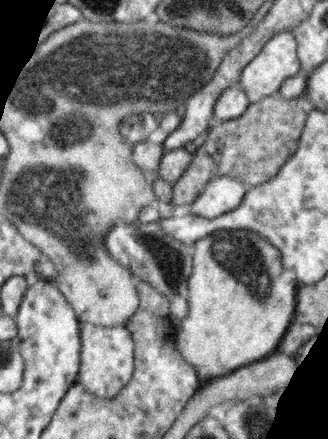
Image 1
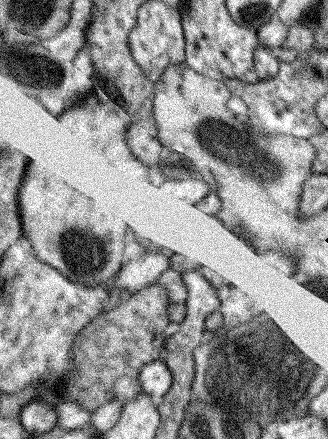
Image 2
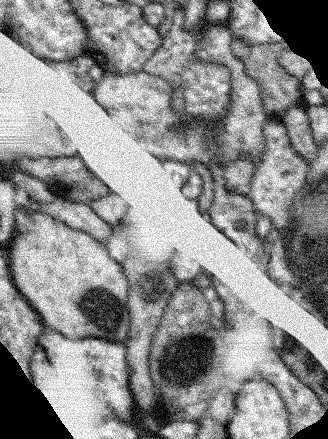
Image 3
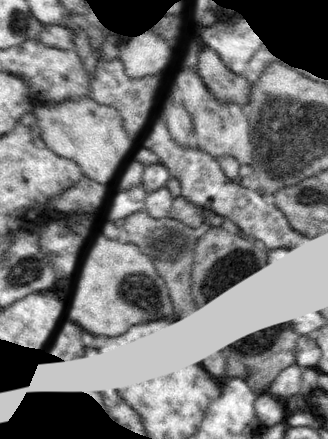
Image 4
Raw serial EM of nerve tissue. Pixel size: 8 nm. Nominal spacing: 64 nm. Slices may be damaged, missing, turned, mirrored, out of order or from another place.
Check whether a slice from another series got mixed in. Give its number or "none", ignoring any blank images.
none

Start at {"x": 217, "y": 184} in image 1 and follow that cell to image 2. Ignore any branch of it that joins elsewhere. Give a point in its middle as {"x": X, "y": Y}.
{"x": 137, "y": 276}

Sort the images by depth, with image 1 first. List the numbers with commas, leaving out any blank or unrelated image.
1, 2, 3, 4

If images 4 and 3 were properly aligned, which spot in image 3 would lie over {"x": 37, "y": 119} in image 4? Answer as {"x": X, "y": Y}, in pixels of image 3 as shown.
{"x": 95, "y": 67}

